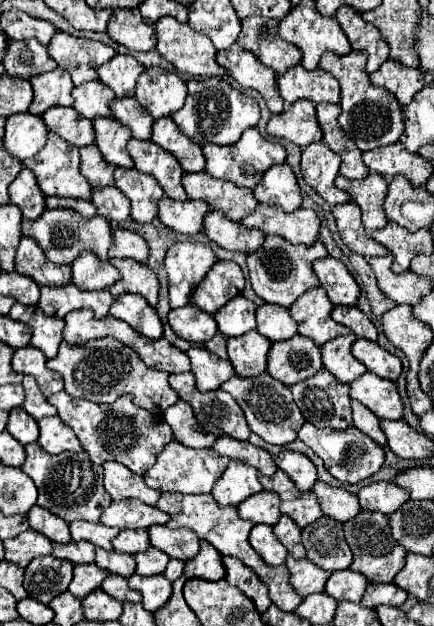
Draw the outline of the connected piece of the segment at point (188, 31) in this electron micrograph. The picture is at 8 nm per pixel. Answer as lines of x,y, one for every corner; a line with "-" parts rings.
162,17
154,29
158,37
156,49
178,71
196,77
216,77
222,73
216,63
216,49
206,35
186,23
178,23
174,17

